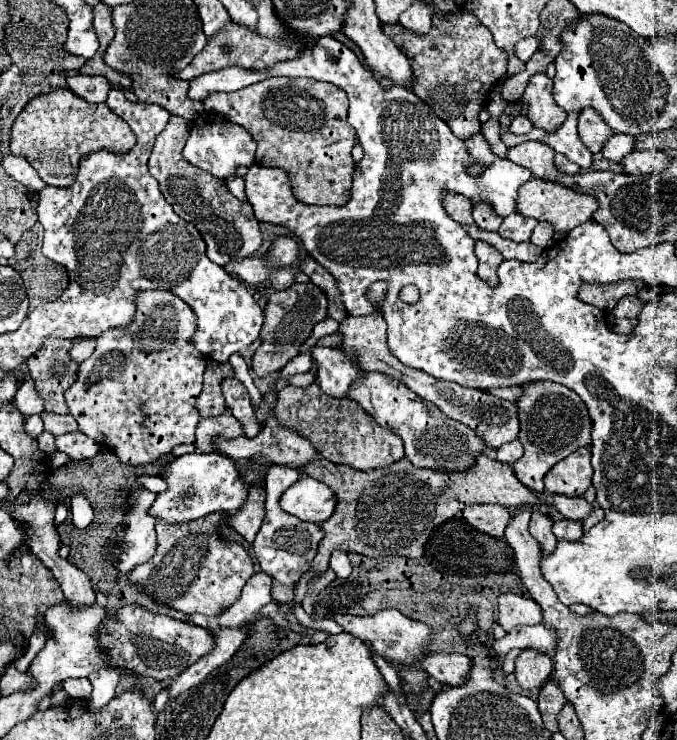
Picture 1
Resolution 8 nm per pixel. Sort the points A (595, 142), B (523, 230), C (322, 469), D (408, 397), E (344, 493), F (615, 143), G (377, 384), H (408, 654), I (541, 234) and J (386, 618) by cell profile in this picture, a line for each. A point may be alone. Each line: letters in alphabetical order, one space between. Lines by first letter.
A
B
C E
D G
F
H J
I

